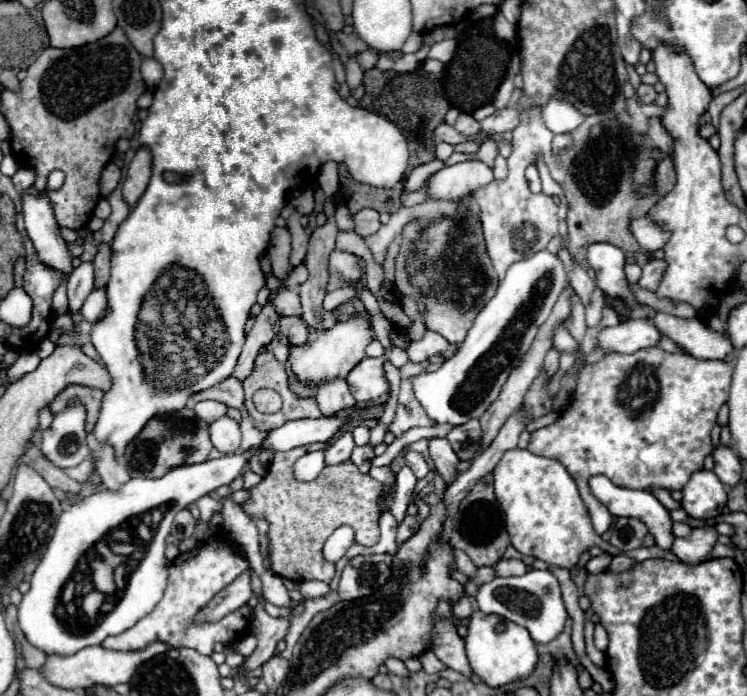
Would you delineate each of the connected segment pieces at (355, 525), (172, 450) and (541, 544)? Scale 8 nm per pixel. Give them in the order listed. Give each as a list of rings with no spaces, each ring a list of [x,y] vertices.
[[[310,443],[310,445],[304,445],[304,447],[296,447],[292,451],[274,453],[274,461],[268,465],[266,477],[256,487],[252,487],[248,491],[248,501],[244,501],[240,505],[244,509],[244,513],[248,517],[252,517],[254,521],[266,519],[270,523],[268,543],[270,543],[272,571],[278,577],[292,579],[296,583],[306,581],[306,579],[318,579],[318,581],[330,583],[330,579],[334,577],[334,565],[324,561],[322,545],[332,535],[332,531],[338,529],[340,525],[350,525],[356,531],[356,543],[360,543],[360,545],[370,547],[370,545],[376,545],[378,539],[380,539],[380,527],[378,527],[380,507],[378,507],[378,501],[380,501],[380,495],[382,495],[382,483],[376,481],[370,475],[362,475],[352,461],[346,461],[342,465],[328,466],[321,473],[324,476],[318,476],[311,482],[300,482],[294,479],[294,475],[292,475],[294,461],[308,451],[318,451],[318,449],[324,449],[324,447],[326,447],[324,443]]]
[[[186,407],[176,415],[154,417],[152,421],[148,421],[142,433],[128,445],[124,459],[130,477],[160,479],[174,467],[208,461],[210,451],[212,451],[212,443],[208,437],[208,425],[200,421],[190,407]]]
[[[510,449],[504,453],[492,475],[494,495],[506,515],[510,545],[518,553],[540,559],[550,567],[572,569],[590,547],[614,551],[600,535],[596,535],[596,531],[592,531],[592,519],[580,499],[578,487],[560,461],[534,455],[528,449]]]

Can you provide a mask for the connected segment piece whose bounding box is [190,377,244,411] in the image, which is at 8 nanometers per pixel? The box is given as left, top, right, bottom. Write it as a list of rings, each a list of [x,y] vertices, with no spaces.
[[[228,377],[220,385],[206,389],[202,393],[196,393],[190,399],[190,403],[198,403],[202,399],[216,399],[216,401],[224,403],[226,407],[234,407],[234,409],[240,409],[240,411],[244,409],[244,391],[242,391],[242,385],[236,377]]]

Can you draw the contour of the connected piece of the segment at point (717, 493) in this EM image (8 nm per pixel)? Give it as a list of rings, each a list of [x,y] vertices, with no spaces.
[[[698,471],[684,487],[682,509],[694,519],[714,519],[726,507],[726,487],[714,471]]]

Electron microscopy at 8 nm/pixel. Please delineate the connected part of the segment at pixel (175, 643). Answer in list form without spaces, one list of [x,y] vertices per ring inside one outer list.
[[[218,535],[218,539],[220,539],[218,545],[204,543],[192,551],[180,553],[168,567],[168,573],[170,573],[168,585],[166,585],[162,601],[154,607],[154,611],[148,613],[144,619],[140,619],[128,631],[104,639],[102,645],[106,649],[116,649],[116,651],[136,651],[136,649],[146,647],[148,643],[166,641],[172,647],[190,647],[190,649],[200,651],[202,655],[212,655],[216,641],[220,641],[224,645],[240,641],[248,633],[248,621],[250,621],[250,613],[252,613],[252,609],[248,605],[230,613],[218,625],[216,623],[192,625],[194,613],[200,607],[204,607],[218,591],[222,591],[226,585],[230,585],[238,575],[242,575],[248,569],[248,561],[244,561],[246,557],[236,547],[232,547],[232,543],[228,543],[224,539],[224,535]]]

